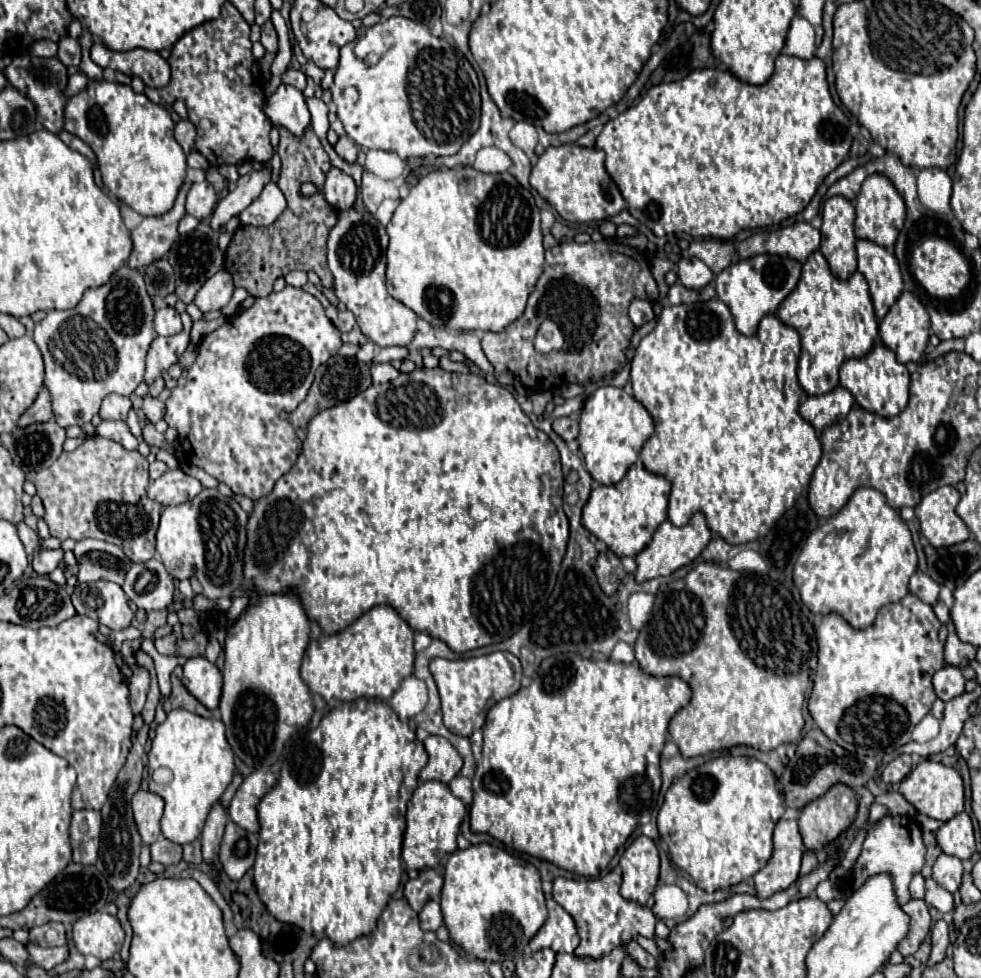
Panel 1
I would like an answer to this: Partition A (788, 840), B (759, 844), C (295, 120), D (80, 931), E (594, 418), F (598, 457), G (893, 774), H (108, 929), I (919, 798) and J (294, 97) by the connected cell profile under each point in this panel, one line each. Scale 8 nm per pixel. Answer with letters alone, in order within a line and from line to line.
A
B
C J
D H
E F
G
I

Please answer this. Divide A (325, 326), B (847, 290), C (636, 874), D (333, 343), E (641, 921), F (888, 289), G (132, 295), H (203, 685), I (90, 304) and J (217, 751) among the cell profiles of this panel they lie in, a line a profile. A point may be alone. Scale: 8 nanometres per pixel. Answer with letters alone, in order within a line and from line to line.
A D
B
C
E
F
G I
H
J

